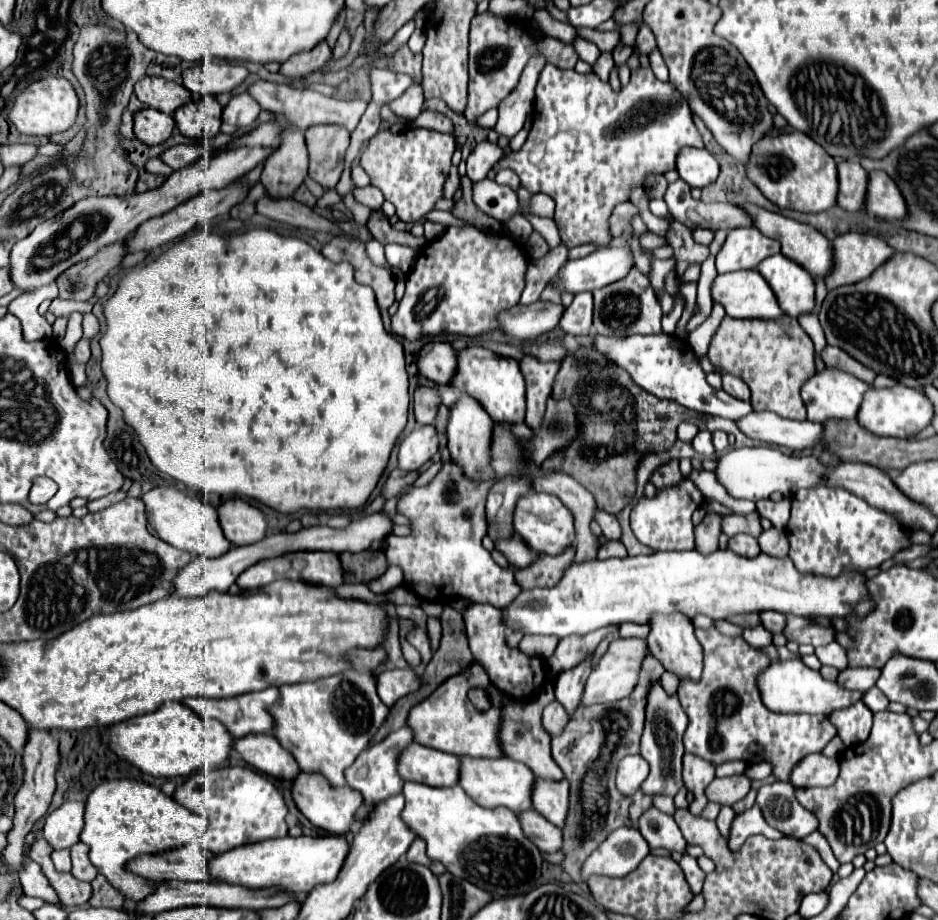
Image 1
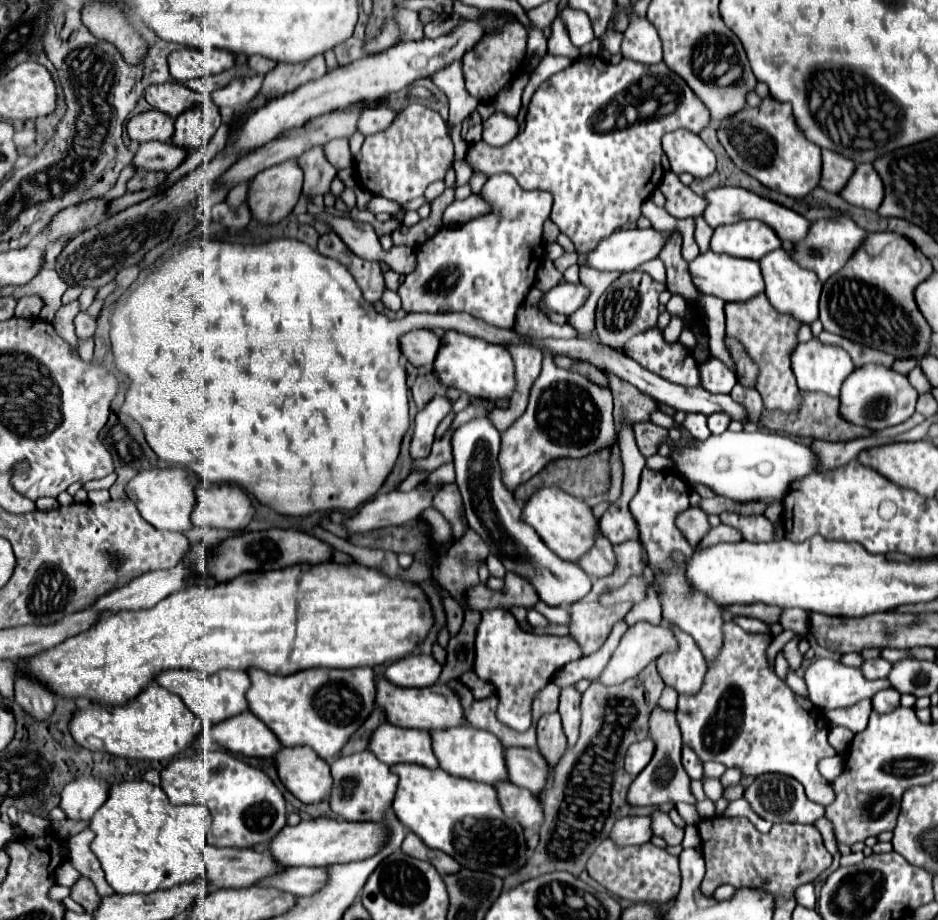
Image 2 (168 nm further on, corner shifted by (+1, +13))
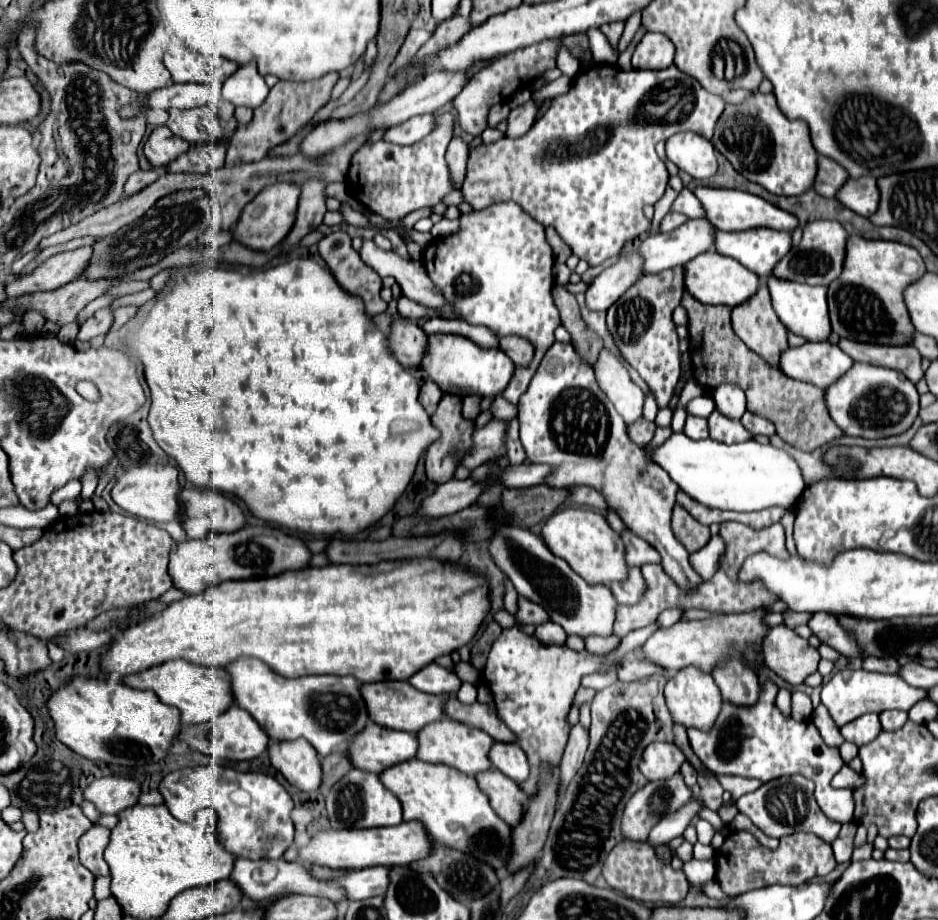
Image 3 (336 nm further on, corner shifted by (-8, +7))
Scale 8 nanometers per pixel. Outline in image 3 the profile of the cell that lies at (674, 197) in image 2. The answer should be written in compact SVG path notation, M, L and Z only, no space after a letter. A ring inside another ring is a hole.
M668 212L664 218L662 218L662 222L660 222L660 232L670 232L670 230L674 230L676 226L680 226L680 224L684 224L688 218L684 216L684 214L676 214L676 212Z

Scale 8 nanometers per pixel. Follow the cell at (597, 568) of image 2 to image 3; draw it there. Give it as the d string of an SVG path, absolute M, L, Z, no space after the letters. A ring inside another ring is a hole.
M630 568L630 576L626 582L612 582L610 586L614 598L618 604L632 606L640 602L640 594L644 594L644 578L640 574L640 568Z

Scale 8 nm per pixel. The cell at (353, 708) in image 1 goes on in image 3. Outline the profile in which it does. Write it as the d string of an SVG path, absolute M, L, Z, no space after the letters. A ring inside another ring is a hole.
M236 658L228 666L228 674L236 686L236 706L248 710L270 740L306 738L322 758L344 746L368 722L366 704L358 690L360 682L352 676L280 678L256 658Z

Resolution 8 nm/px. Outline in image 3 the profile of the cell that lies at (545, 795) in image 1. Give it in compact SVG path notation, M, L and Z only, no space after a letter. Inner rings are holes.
M494 742L488 752L492 758L492 766L512 778L514 782L522 782L528 778L528 760L526 754L514 742Z

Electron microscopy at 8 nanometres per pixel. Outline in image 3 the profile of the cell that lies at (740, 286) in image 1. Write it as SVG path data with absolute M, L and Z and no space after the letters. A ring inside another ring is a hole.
M704 252L696 258L692 258L684 266L684 286L686 290L698 298L702 304L728 304L728 306L738 306L740 302L746 302L760 286L760 278L744 270L744 266L728 256L722 256L718 252Z

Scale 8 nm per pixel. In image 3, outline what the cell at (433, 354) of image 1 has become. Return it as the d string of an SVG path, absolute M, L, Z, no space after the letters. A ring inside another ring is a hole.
M396 318L388 336L388 350L404 368L416 368L428 350L428 340L418 324Z

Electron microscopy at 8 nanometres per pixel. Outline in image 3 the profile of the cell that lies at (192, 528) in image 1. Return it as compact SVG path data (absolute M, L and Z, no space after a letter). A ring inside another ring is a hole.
M148 464L148 466L134 466L126 470L122 476L116 478L112 488L112 500L128 514L150 520L150 522L174 522L180 514L178 504L178 470L168 464Z

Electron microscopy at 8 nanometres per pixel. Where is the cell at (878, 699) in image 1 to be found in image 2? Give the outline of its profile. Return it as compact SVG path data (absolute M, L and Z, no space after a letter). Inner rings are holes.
M895 688L879 690L873 696L873 710L877 710L877 712L891 712L897 706L899 706L899 692L895 692Z

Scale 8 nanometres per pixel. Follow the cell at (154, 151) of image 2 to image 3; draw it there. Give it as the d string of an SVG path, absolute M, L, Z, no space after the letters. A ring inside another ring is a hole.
M154 168L154 170L138 170L138 172L134 172L130 178L128 178L128 182L126 182L126 186L124 186L124 198L130 198L130 196L134 196L136 192L140 192L142 188L146 188L146 186L150 186L160 174L164 174L166 172L166 168Z

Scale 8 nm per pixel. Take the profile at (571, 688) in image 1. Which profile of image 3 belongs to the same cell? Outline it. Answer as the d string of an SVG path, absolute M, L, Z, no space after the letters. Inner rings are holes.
M580 724L572 726L570 740L566 744L566 750L564 750L564 756L560 762L560 790L558 790L560 794L568 788L568 782L580 770L580 766L584 762L586 748L588 748L588 732Z

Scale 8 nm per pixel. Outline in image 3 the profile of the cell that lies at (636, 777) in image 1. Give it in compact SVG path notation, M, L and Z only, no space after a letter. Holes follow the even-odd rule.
M652 742L644 750L640 770L648 780L664 780L676 774L684 762L686 762L686 756L676 744Z

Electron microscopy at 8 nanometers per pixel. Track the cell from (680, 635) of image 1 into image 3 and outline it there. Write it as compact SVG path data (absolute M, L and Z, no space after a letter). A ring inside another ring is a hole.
M688 666L680 672L676 672L666 688L664 688L664 696L666 696L666 706L672 714L674 724L680 724L684 728L698 728L698 730L710 730L712 722L716 722L720 710L722 710L722 696L718 686L714 684L710 674L700 672L694 666Z

